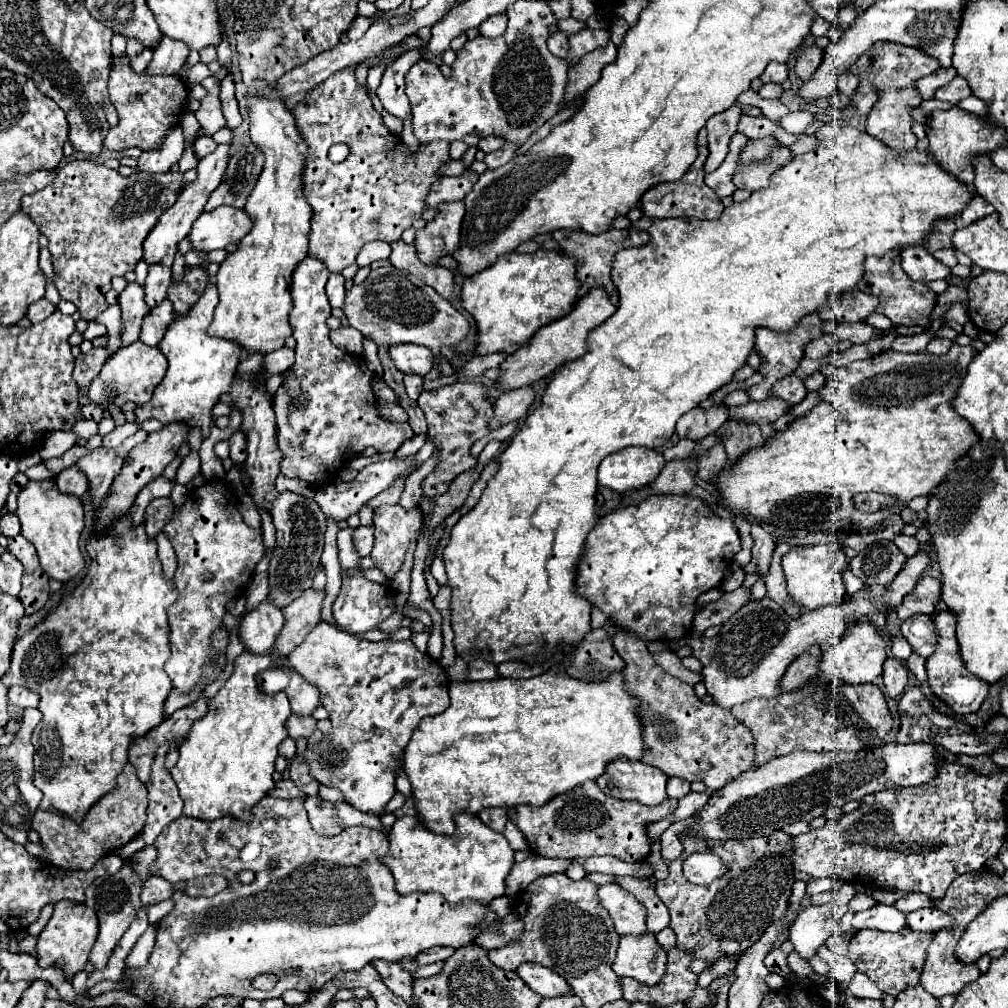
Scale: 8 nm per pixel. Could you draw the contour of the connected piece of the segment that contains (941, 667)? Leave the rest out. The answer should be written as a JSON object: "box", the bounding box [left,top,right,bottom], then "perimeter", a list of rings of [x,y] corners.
{"box":[927,610,989,714],"perimeter":[[[953,610],[939,612],[935,616],[935,624],[937,624],[937,630],[939,630],[939,646],[937,646],[935,654],[927,658],[929,686],[955,712],[959,712],[959,714],[975,712],[981,706],[981,702],[985,700],[985,696],[989,692],[989,684],[985,680],[981,680],[979,676],[975,676],[973,672],[969,672],[967,666],[965,666],[965,662],[963,662],[963,658],[961,658],[957,634],[955,634],[955,614],[953,614]]]}

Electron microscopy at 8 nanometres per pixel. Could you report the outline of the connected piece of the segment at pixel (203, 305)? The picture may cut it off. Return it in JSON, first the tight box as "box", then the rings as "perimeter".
{"box":[135,282,243,438],"perimeter":[[[209,282],[205,292],[199,296],[197,304],[193,304],[183,318],[179,316],[169,324],[165,338],[159,342],[159,350],[169,360],[169,370],[161,380],[161,384],[155,388],[151,402],[137,406],[135,410],[137,422],[149,418],[157,418],[163,424],[187,422],[189,426],[199,426],[203,438],[209,436],[211,410],[217,404],[219,396],[229,390],[231,378],[243,354],[243,348],[239,344],[227,342],[223,338],[213,338],[207,334],[215,306],[217,306],[217,286],[215,282]]]}

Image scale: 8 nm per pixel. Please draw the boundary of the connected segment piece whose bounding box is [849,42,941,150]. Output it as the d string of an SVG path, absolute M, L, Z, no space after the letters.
M875 42L867 54L863 54L855 66L851 66L851 74L855 74L859 80L871 82L877 92L879 100L875 102L873 110L867 116L867 134L873 138L885 142L887 146L901 150L901 148L911 148L917 144L915 134L911 132L911 112L919 108L921 104L921 94L915 86L915 82L923 76L933 74L939 68L939 60L933 56L927 56L923 50L913 48L913 46L903 46L895 42Z

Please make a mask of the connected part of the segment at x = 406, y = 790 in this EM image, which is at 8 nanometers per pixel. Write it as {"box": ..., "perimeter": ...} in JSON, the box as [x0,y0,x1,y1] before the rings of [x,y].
{"box":[395,768,411,798],"perimeter":[[[397,768],[397,778],[395,784],[397,792],[401,792],[405,798],[411,796],[411,786],[409,786],[409,778],[402,768]]]}

